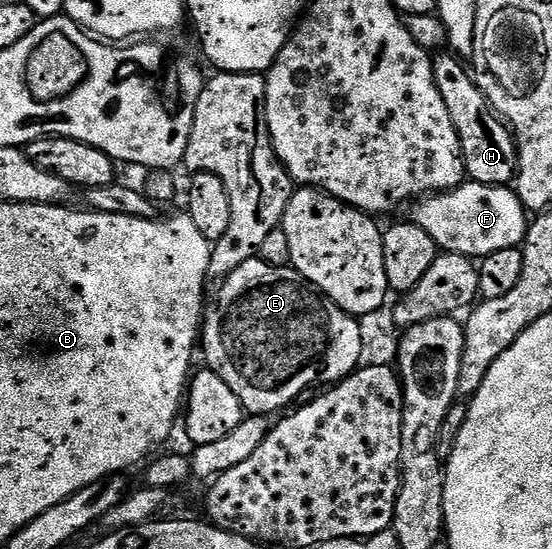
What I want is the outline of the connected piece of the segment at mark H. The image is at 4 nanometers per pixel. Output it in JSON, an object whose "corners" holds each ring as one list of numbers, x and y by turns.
{"corners":[[438,54,433,59,433,76,459,137,466,176,472,182,488,187,512,184,517,174,517,140,513,138,508,123,498,115,497,110,489,103,489,98,477,86,466,64,464,67,461,64,464,62,456,54,448,54]]}

